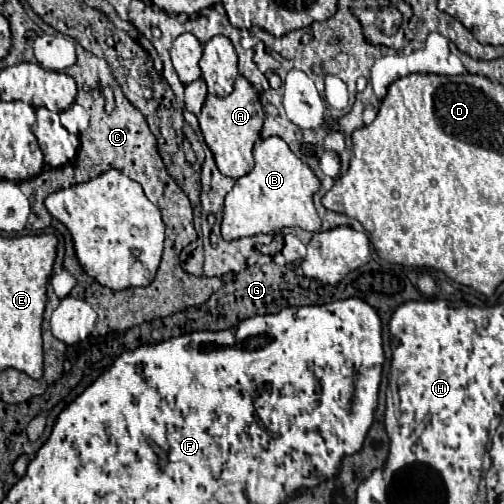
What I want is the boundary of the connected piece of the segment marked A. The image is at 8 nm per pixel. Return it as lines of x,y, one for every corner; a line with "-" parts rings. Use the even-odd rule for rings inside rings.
237,76
235,88
233,88
233,92
229,96
219,98
219,96
209,94
205,104
203,104
203,110
199,112
197,118
199,118
201,134
203,134
207,146
211,148
211,152
215,156
217,168
225,176
235,178
235,180
245,176
253,168
253,154
251,152
253,152
255,140
259,138
263,118
265,118
263,106
259,102
257,92
251,86
251,82
247,78
243,78
243,76

